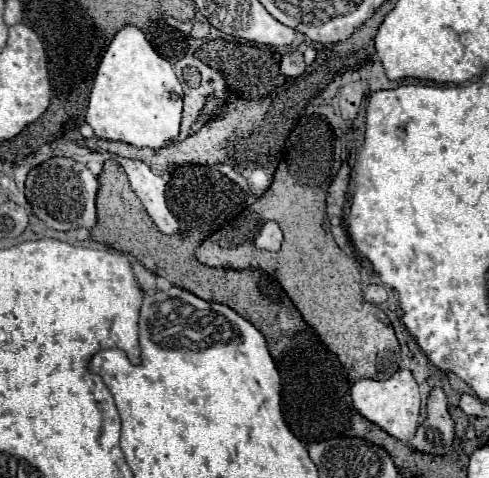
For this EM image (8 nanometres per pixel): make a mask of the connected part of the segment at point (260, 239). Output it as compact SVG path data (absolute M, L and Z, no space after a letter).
M266 222L260 230L260 234L256 236L254 244L256 248L264 248L264 250L280 250L282 244L282 230L276 222Z

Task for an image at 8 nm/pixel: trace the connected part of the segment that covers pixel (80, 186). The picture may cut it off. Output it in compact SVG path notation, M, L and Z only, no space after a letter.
M50 158L44 164L30 170L26 180L26 198L32 212L54 230L76 230L96 226L96 194L98 180L90 170L72 158Z

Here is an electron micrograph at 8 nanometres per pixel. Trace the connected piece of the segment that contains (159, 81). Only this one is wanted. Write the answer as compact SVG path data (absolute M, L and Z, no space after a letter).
M124 26L114 40L110 42L88 100L86 110L86 122L92 126L98 138L104 140L120 140L128 142L132 146L148 146L148 148L162 148L170 142L178 140L178 128L180 128L180 114L182 114L182 86L172 70L172 64L164 60L146 40L144 32L136 26Z

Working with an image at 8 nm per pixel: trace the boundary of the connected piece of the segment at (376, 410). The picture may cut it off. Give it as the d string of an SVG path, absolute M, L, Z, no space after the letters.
M408 370L396 372L394 376L390 376L384 382L378 380L358 380L352 390L352 404L354 408L368 418L370 422L374 422L376 426L380 426L384 432L388 432L390 436L402 440L402 442L410 442L416 428L418 428L418 414L420 414L420 392L418 392L418 384L412 378L412 374Z

